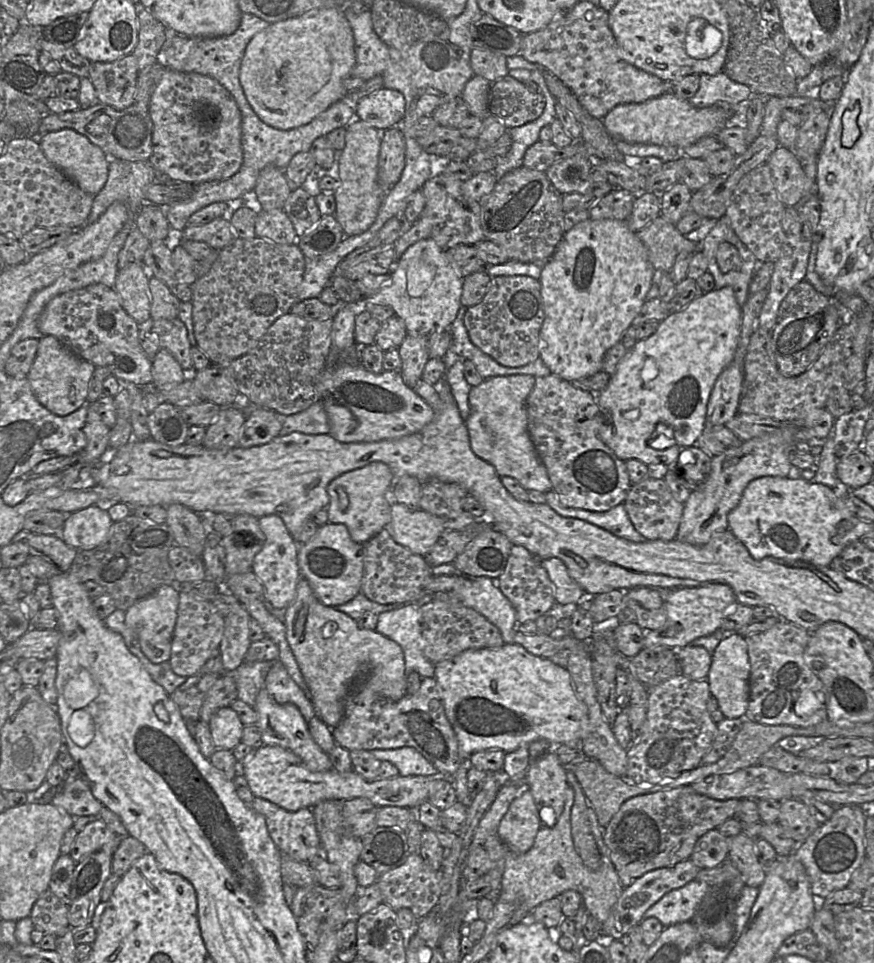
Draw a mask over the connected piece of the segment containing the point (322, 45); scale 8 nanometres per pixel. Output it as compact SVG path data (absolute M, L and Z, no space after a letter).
M320 8L309 11L298 17L272 23L266 29L256 33L245 49L245 54L240 66L239 81L249 104L264 123L279 130L289 130L308 124L330 105L344 98L348 93L344 88L344 80L351 76L351 71L355 64L356 53L354 35L343 10L341 8Z

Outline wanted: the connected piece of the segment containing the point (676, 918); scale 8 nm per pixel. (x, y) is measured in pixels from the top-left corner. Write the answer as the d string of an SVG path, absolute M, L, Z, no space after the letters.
M692 880L685 886L671 890L652 905L643 915L643 920L654 917L665 927L690 921L695 915L710 886Z

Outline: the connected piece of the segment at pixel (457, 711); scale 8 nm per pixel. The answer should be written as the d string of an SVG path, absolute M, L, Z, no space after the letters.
M504 644L497 648L466 650L450 659L437 663L435 665L434 678L440 686L445 714L457 737L458 749L463 763L467 763L472 753L480 750L498 748L504 752L511 752L538 739L546 739L553 746L567 744L570 747L579 748L581 741L587 736L588 710L586 705L576 695L570 673L566 667L558 666L542 656L535 656L521 645Z

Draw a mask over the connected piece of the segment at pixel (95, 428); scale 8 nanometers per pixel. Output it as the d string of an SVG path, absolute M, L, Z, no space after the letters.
M95 403L87 405L87 417L83 431L87 444L78 454L78 462L94 462L109 449L110 429L102 422L100 415L95 410Z

